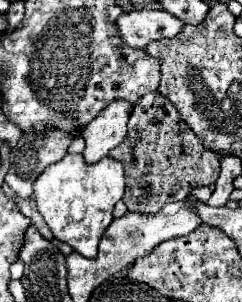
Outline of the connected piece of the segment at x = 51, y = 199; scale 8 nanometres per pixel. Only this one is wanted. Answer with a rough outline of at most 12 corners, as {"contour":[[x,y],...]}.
{"contour":[[66,154],[34,180],[54,238],[98,254],[122,196],[110,156]]}

